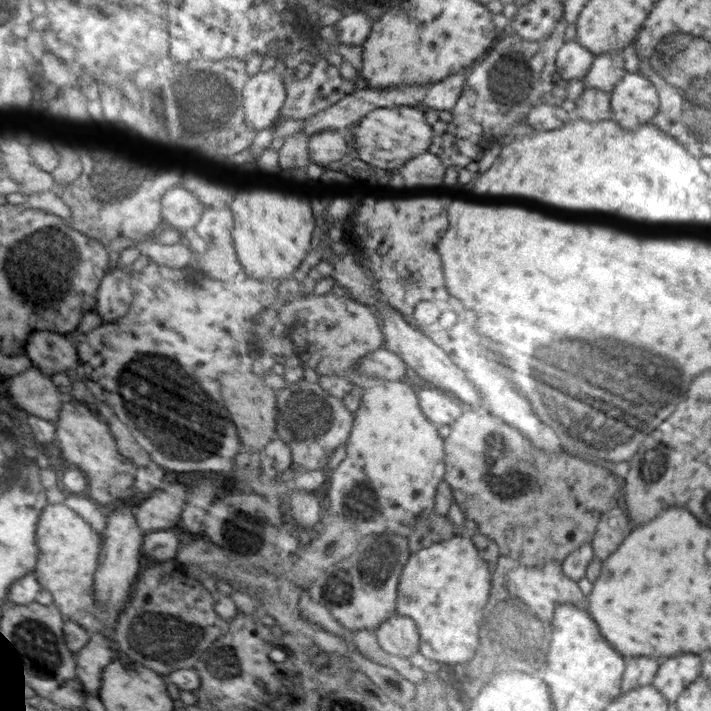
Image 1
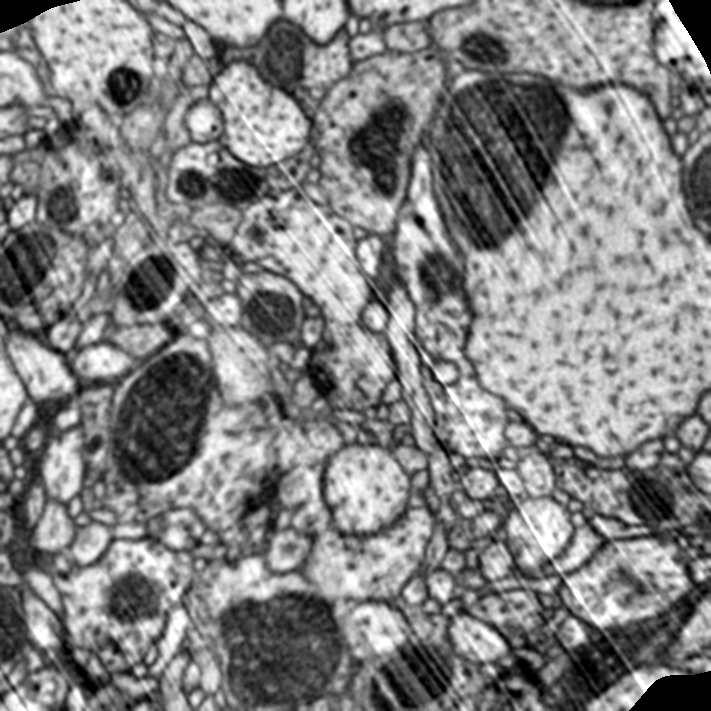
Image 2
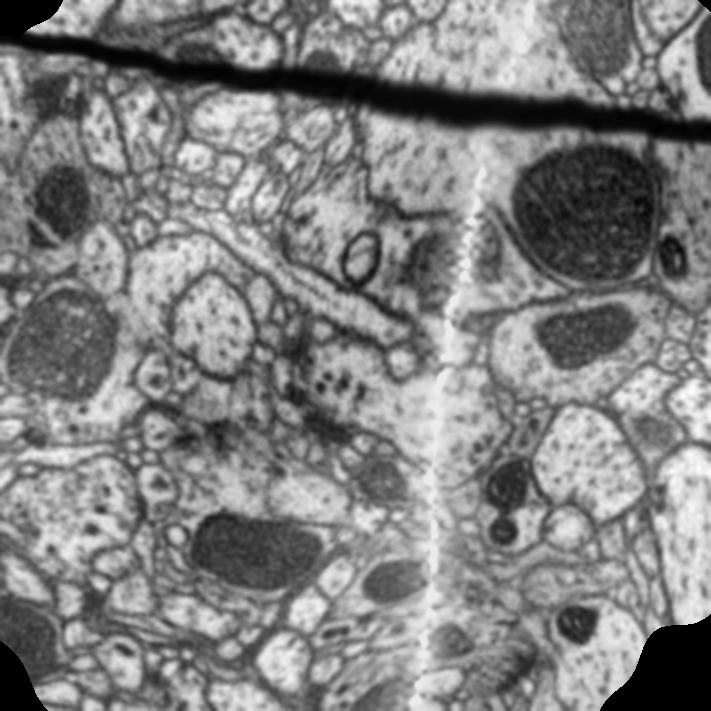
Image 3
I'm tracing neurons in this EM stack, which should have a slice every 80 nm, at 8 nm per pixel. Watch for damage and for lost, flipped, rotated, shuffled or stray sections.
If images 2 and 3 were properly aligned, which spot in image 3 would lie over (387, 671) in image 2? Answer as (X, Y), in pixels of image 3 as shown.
(67, 237)

